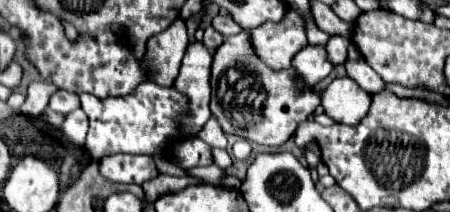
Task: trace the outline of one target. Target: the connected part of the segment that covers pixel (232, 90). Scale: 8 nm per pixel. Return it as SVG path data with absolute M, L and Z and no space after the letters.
M241 30L241 34L225 38L225 42L213 52L211 114L217 116L225 134L235 134L263 146L281 146L293 136L299 122L307 120L319 104L321 104L321 92L317 92L313 86L303 86L303 82L295 78L295 70L291 68L271 70L259 60L259 56L251 50L251 34L247 30Z

